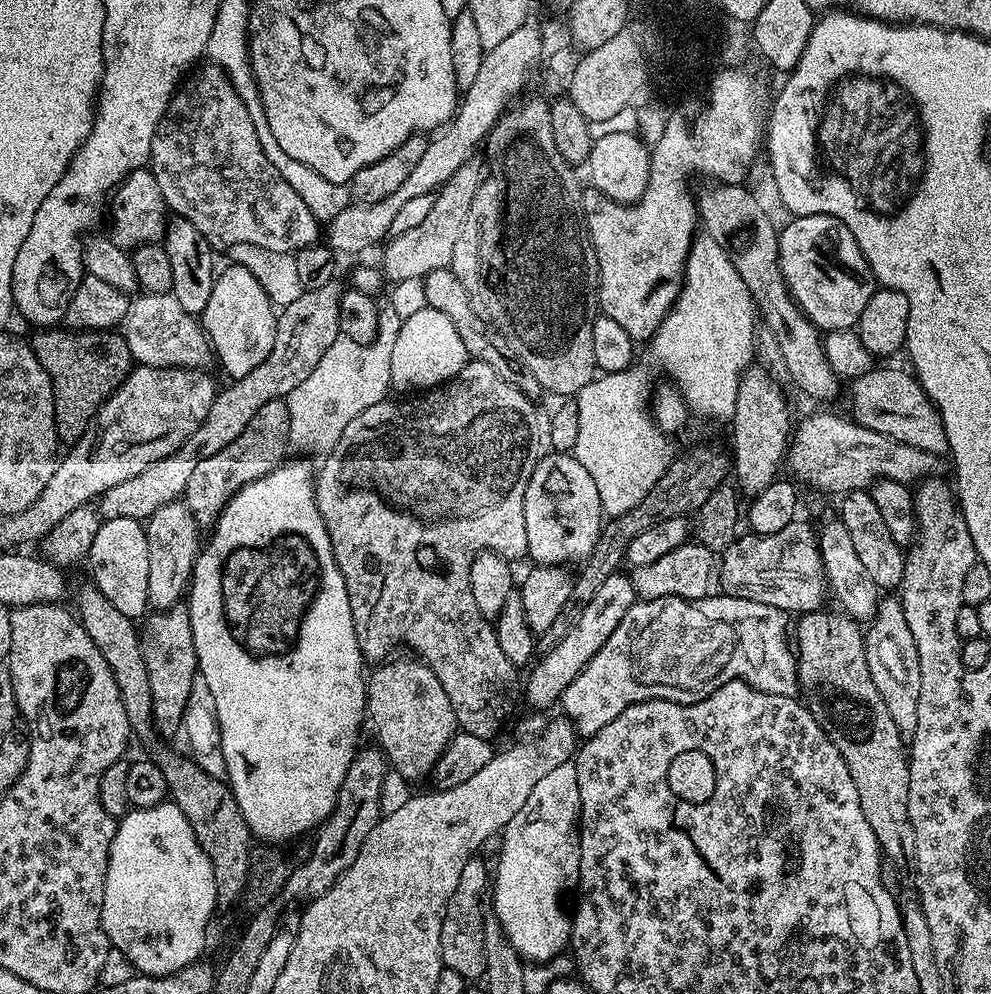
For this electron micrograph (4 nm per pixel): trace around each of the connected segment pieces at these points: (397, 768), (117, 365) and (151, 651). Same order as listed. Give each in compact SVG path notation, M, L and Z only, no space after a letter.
M400 660L397 664L392 664L393 662L380 662L375 665L376 668L366 680L366 712L370 717L370 724L372 720L372 728L376 731L376 740L380 743L379 751L383 753L386 757L388 755L388 760L390 763L391 771L402 774L402 778L409 782L415 782L415 780L420 780L423 778L431 777L432 767L438 762L438 758L446 750L446 746L450 746L452 739L458 735L458 725L456 722L456 715L454 714L454 706L450 706L450 698L446 698L446 692L442 690L442 684L438 682L438 678L434 673L428 671L427 667L423 663L415 662L416 664L411 664L408 660Z
M40 330L35 334L36 337L31 337L30 343L34 354L38 358L38 362L42 362L42 366L48 372L48 375L52 377L52 393L54 394L54 426L56 427L56 439L61 445L71 446L77 444L83 436L89 431L90 422L95 421L96 413L100 411L104 406L105 400L124 383L128 375L131 374L134 367L134 361L132 355L130 354L130 346L126 346L123 335L113 334L111 331L107 332L85 332L83 334L77 334L72 330L63 330L64 332L56 332L60 330Z
M177 606L168 609L166 614L149 615L144 622L144 628L142 624L140 632L140 649L144 655L152 695L152 720L161 737L175 737L179 733L180 723L184 720L186 702L192 693L192 685L198 680L190 618L183 607Z

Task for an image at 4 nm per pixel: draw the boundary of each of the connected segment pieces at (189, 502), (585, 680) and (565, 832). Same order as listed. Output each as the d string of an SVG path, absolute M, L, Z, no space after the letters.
M285 399L266 402L254 414L242 434L234 438L225 449L218 450L213 457L198 462L197 468L186 484L182 502L188 507L197 525L215 525L224 513L224 508L244 487L265 477L280 467L289 451L290 416Z
M712 594L703 600L683 600L677 596L663 596L653 600L637 599L632 608L626 610L626 618L622 618L622 622L618 622L618 630L614 630L614 634L610 634L610 638L606 638L606 646L602 646L602 650L598 650L598 654L594 654L594 658L590 658L590 662L586 662L582 674L578 674L578 678L574 678L574 682L570 682L570 686L566 686L566 690L558 701L559 707L564 707L563 715L565 717L574 718L574 727L577 733L581 737L587 738L598 734L598 730L602 730L602 726L606 726L614 718L618 718L618 714L622 714L622 710L626 710L638 702L647 700L669 700L679 704L702 702L710 694L714 694L714 690L718 690L731 680L743 680L744 683L758 689L759 692L769 692L779 696L796 696L798 692L796 658L793 645L790 643L790 620L789 624L788 620L789 617L786 613L774 606L766 606L762 602L723 594Z
M575 763L557 766L530 790L522 810L510 818L499 837L500 861L494 864L494 879L490 884L490 908L502 926L504 937L520 957L528 962L552 962L560 951L569 947L572 938L572 918L564 909L568 891L577 887L580 879L580 834L577 831L580 815L578 774Z

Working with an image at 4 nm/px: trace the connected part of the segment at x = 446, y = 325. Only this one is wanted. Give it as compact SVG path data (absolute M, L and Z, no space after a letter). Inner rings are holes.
M420 306L417 312L403 317L401 333L390 358L391 383L396 388L431 390L459 374L469 359L467 350L462 346L462 338L458 338L458 330L454 330L454 322L450 322L446 314L438 314L438 310Z

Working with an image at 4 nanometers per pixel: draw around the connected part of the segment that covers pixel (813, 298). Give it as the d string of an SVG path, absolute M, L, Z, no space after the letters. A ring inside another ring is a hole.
M798 216L789 219L787 223L779 229L780 237L780 268L784 271L784 278L788 282L788 287L792 293L792 297L796 299L797 306L803 310L808 321L816 328L820 329L821 333L827 334L830 332L846 332L855 329L862 318L862 310L866 310L866 302L870 302L874 291L874 277L872 268L868 264L868 260L862 254L862 250L858 246L858 242L854 238L854 234L850 234L850 230L838 218L833 216Z

